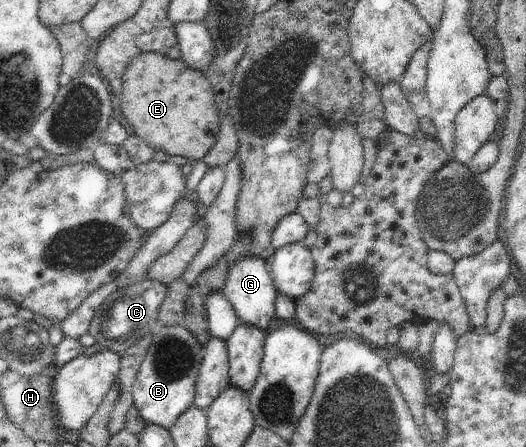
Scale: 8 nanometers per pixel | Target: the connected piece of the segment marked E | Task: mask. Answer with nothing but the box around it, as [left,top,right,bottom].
[118,52,222,162]

